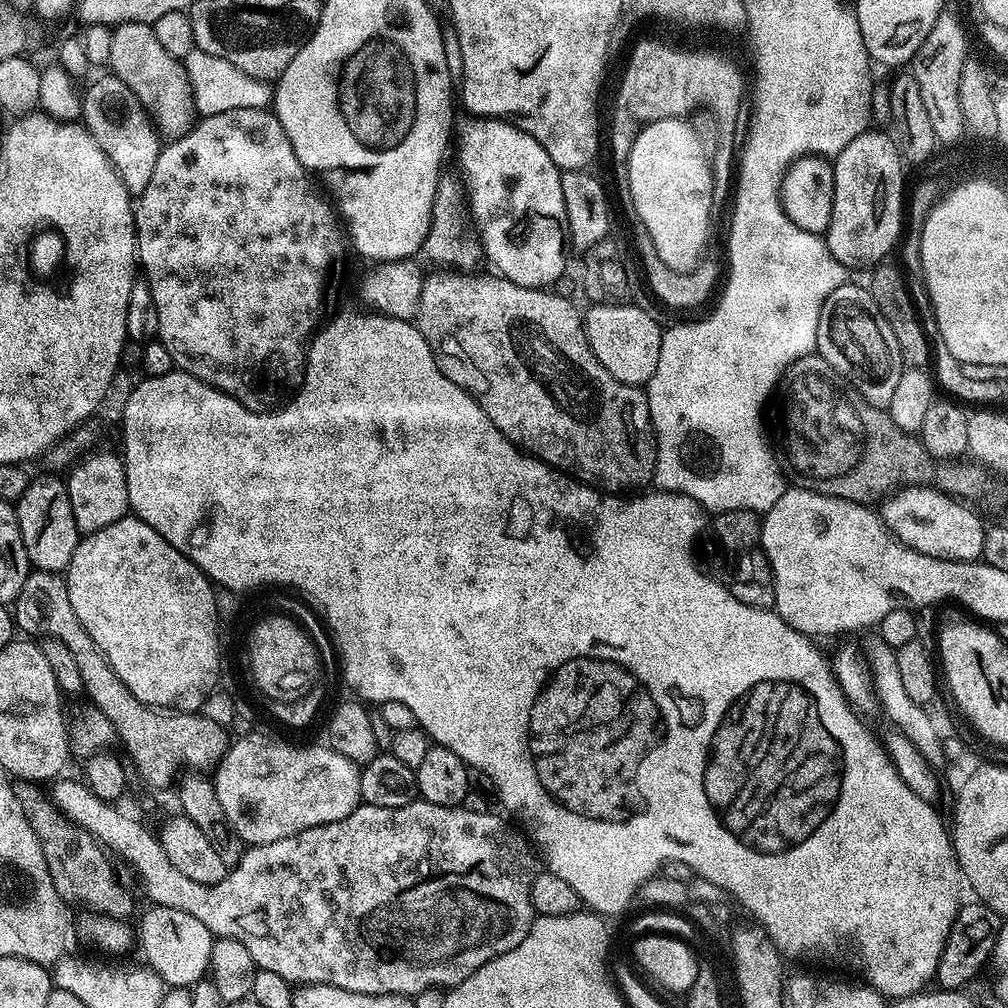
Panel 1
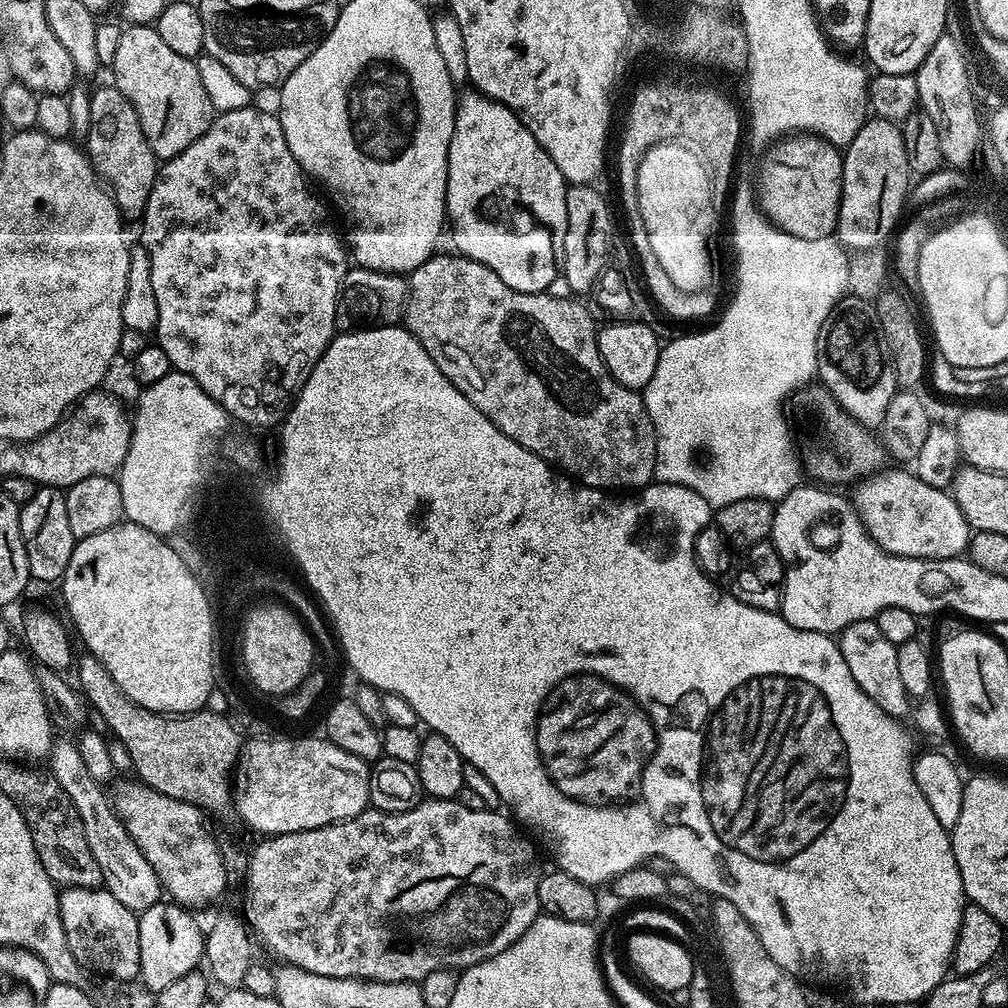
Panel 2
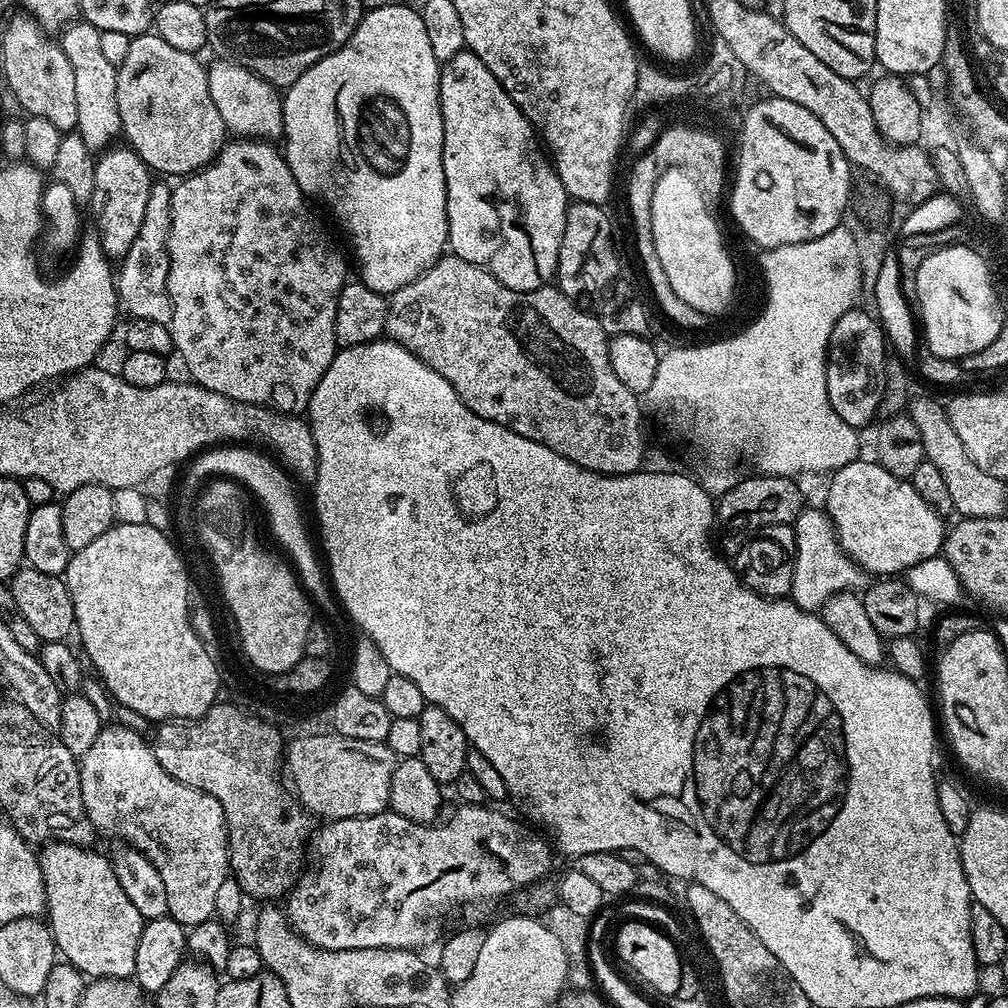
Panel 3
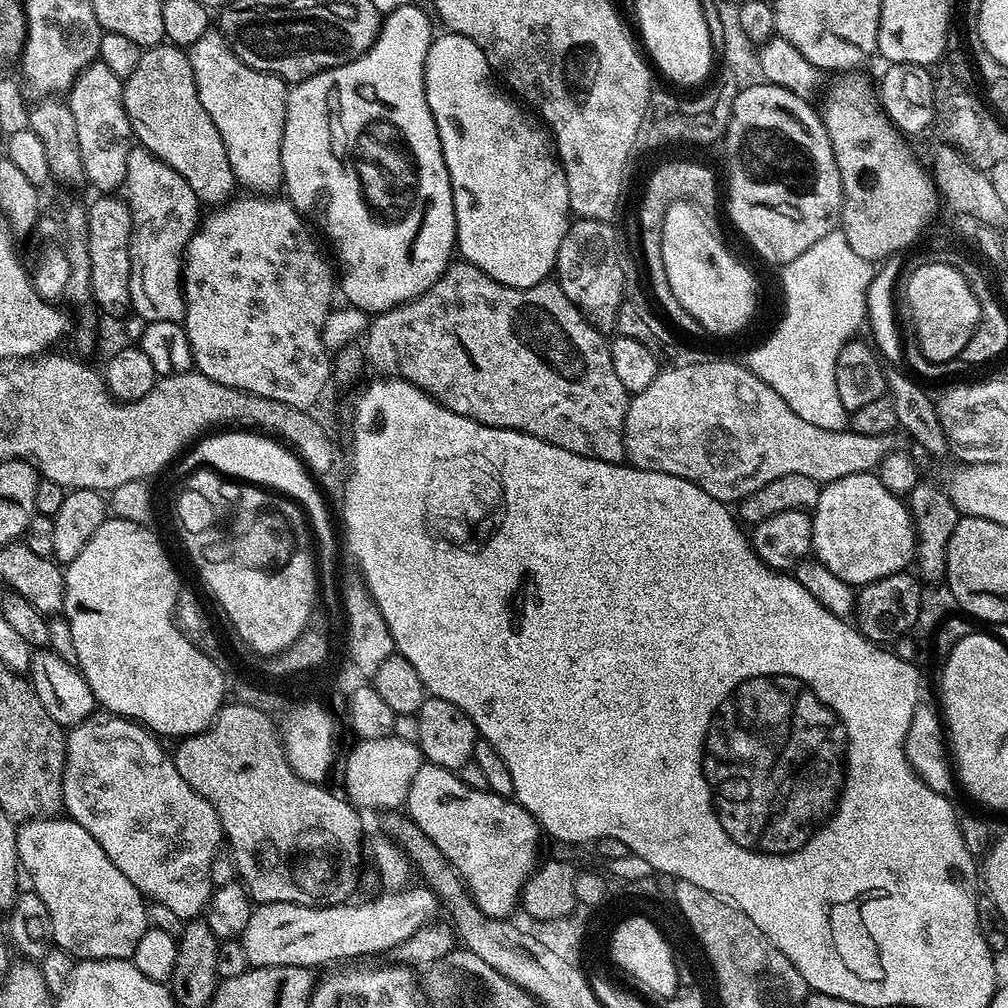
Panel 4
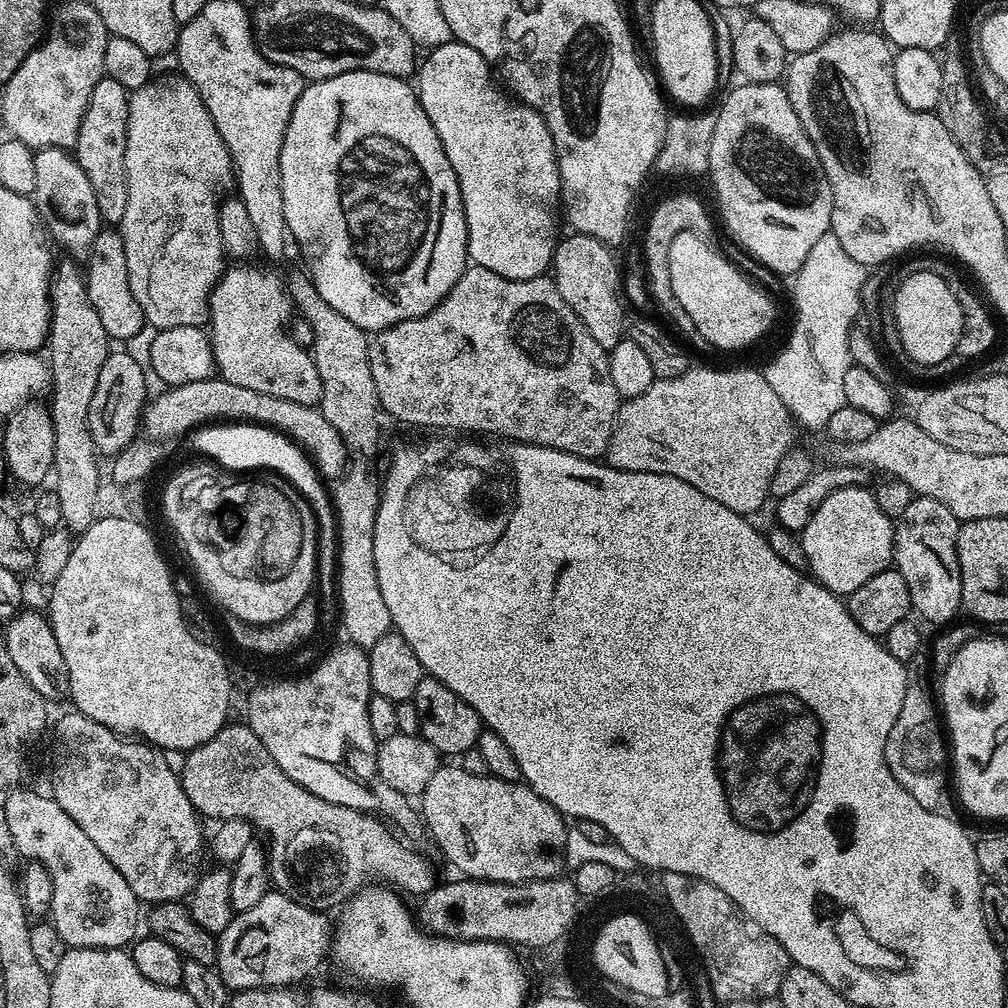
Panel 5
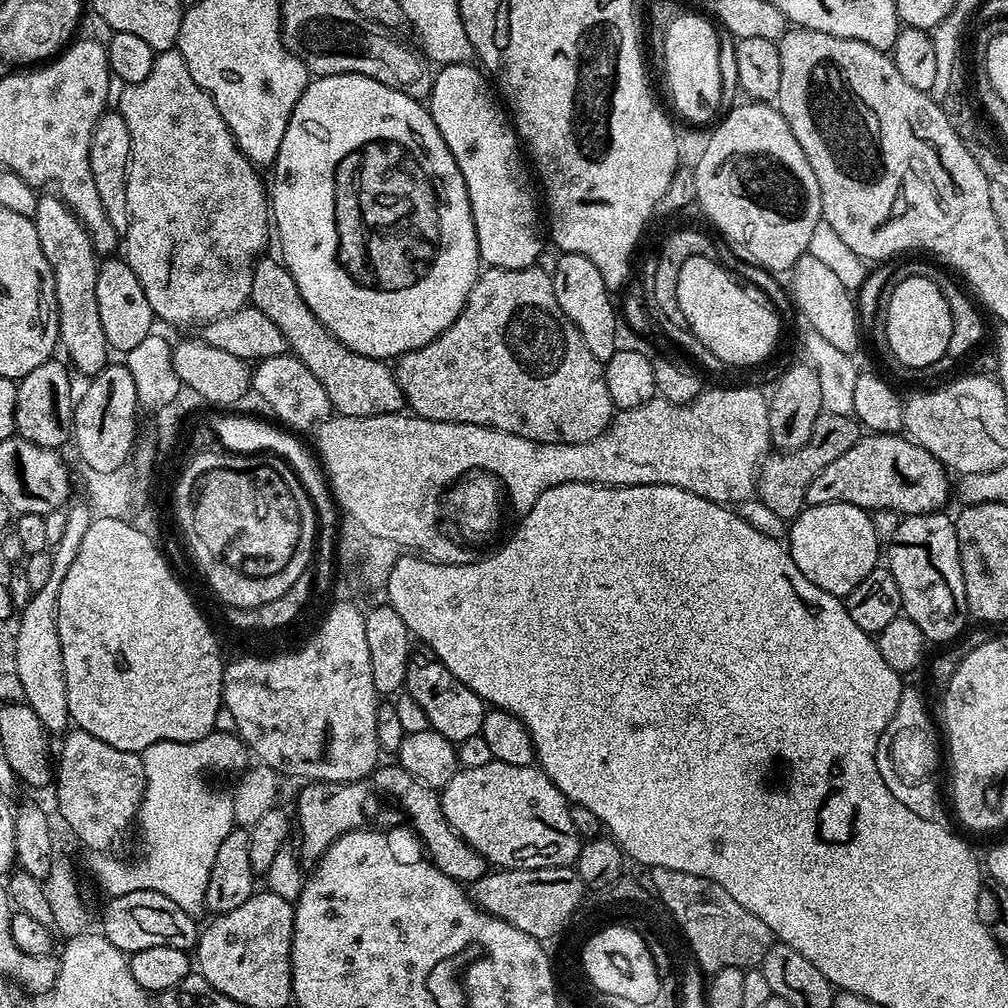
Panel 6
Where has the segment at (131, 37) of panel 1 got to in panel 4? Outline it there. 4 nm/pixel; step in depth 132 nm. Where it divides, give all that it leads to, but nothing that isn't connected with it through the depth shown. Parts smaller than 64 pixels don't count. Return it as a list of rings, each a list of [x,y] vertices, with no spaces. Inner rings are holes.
[[[166,42],[145,49],[134,72],[124,80],[124,105],[126,118],[130,118],[135,143],[150,154],[154,154],[162,162],[166,162],[166,166],[170,166],[178,174],[182,174],[182,178],[186,178],[186,186],[194,190],[196,199],[201,205],[219,206],[233,199],[232,190],[237,188],[238,181],[230,166],[230,158],[226,154],[222,134],[218,134],[218,126],[210,122],[210,114],[206,114],[206,109],[202,106],[202,98],[198,98],[193,67],[190,66],[188,55],[183,49]]]

